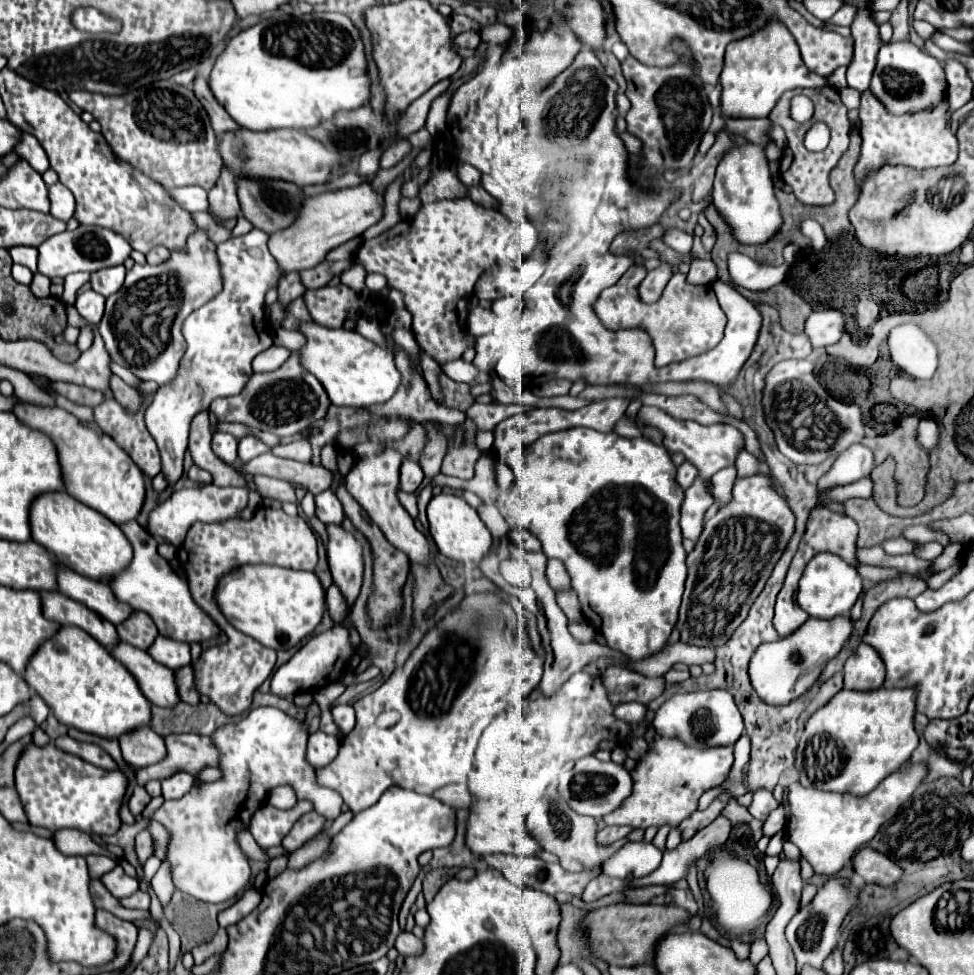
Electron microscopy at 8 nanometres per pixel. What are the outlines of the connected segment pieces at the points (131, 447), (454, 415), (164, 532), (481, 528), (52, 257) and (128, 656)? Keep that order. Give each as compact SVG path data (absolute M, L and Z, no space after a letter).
M151 396L143 398L143 408L141 408L141 412L137 412L137 414L127 414L127 412L119 406L117 400L105 400L103 404L99 404L99 406L95 408L95 422L97 422L97 426L99 426L107 436L111 436L111 438L129 454L129 458L143 470L145 476L155 478L155 476L161 472L161 458L159 458L157 444L155 444L155 440L151 438L149 430L145 428L145 422L143 422L143 412L145 412L145 408L149 406L149 402L151 402Z
M393 344L393 348L395 348L395 364L397 364L397 370L401 372L401 388L397 388L395 396L393 396L389 402L379 404L379 406L373 406L373 408L367 408L369 414L373 414L373 416L393 416L393 414L397 414L397 416L407 416L407 418L411 418L411 420L415 420L415 422L439 420L441 424L453 424L453 426L463 424L463 422L465 422L465 414L459 412L459 410L455 410L455 408L439 406L437 402L433 402L425 380L421 378L421 374L419 374L419 372L413 368L413 364L411 364L411 358L409 358L409 356L405 354L405 350L399 348L397 344Z
M193 486L175 490L163 504L159 504L155 510L151 510L147 520L147 530L155 536L165 538L175 548L179 548L185 540L187 528L193 526L193 522L225 522L233 518L241 518L241 510L247 508L247 490L245 488L219 488L219 486Z
M445 492L433 496L433 500L427 506L427 518L429 518L431 536L443 556L455 562L479 562L491 550L493 536L489 528L483 524L477 510L471 508L461 496L445 494Z
M79 226L73 232L61 232L51 236L39 246L39 274L47 278L65 278L71 272L97 272L123 264L131 254L131 244L113 230L99 226Z
M119 640L111 648L111 656L115 656L115 660L119 660L133 674L141 692L151 704L171 708L179 702L173 672L157 664L145 650Z

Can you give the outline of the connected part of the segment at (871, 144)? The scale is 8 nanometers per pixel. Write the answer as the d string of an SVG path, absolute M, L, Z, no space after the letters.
M867 90L861 94L859 106L861 118L861 158L855 166L855 180L861 182L865 174L877 170L885 164L903 164L911 168L933 168L933 166L949 166L957 160L957 138L951 132L951 116L949 116L949 100L941 100L933 108L925 112L913 112L905 116L893 116L885 112L883 104Z

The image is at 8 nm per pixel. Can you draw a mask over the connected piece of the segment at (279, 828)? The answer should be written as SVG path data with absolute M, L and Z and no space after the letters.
M300 800L291 810L275 810L271 804L263 804L251 818L249 830L261 848L279 846L283 836L299 818L312 811L313 806L307 800Z

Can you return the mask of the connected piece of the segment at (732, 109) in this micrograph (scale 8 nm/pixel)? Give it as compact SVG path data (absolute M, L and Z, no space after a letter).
M773 20L773 24L765 24L765 28L753 32L753 36L727 46L721 86L721 110L725 118L767 118L785 90L819 88L827 86L827 80L805 68L793 34L779 24L779 20Z

